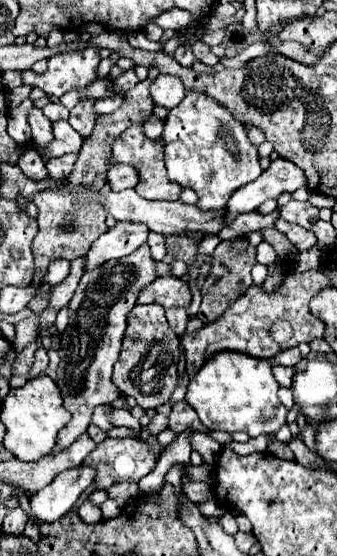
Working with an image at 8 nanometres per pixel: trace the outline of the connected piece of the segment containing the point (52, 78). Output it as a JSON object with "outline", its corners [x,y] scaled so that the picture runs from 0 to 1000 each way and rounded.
{"outline":[[[246,88],[234,95],[169,95],[145,106],[134,131],[110,135],[92,124],[68,128],[68,149],[116,156],[142,173],[178,174],[217,156],[246,156],[288,142],[294,88]]]}

